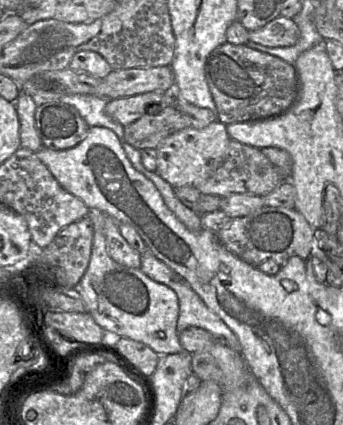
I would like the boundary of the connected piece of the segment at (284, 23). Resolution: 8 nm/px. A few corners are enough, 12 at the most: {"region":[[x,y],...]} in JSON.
{"region":[[278,16],[249,40],[267,47],[289,47],[300,38],[296,23]]}

